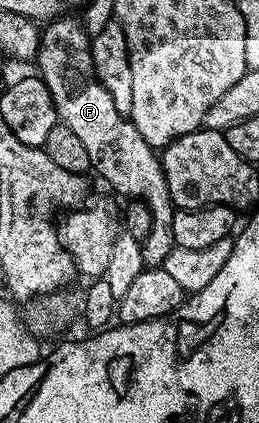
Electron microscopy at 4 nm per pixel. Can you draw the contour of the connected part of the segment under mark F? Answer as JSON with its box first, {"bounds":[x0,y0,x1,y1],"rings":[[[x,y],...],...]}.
{"bounds":[35,16,175,268],"rings":[[[64,16],[54,18],[44,25],[41,49],[35,57],[36,71],[51,94],[58,121],[65,124],[67,130],[72,130],[87,149],[92,171],[97,171],[118,192],[118,197],[133,196],[129,198],[149,205],[151,230],[141,241],[143,262],[147,268],[160,268],[175,246],[175,209],[169,198],[167,178],[161,169],[158,153],[145,141],[143,134],[135,130],[128,115],[115,110],[115,100],[97,81],[89,53],[90,33],[85,33],[85,28],[79,21]]]}

